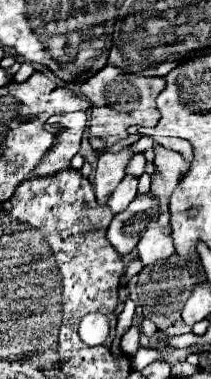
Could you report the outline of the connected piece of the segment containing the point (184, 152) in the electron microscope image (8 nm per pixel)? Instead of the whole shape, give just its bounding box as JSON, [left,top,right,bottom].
[150,136,193,162]

